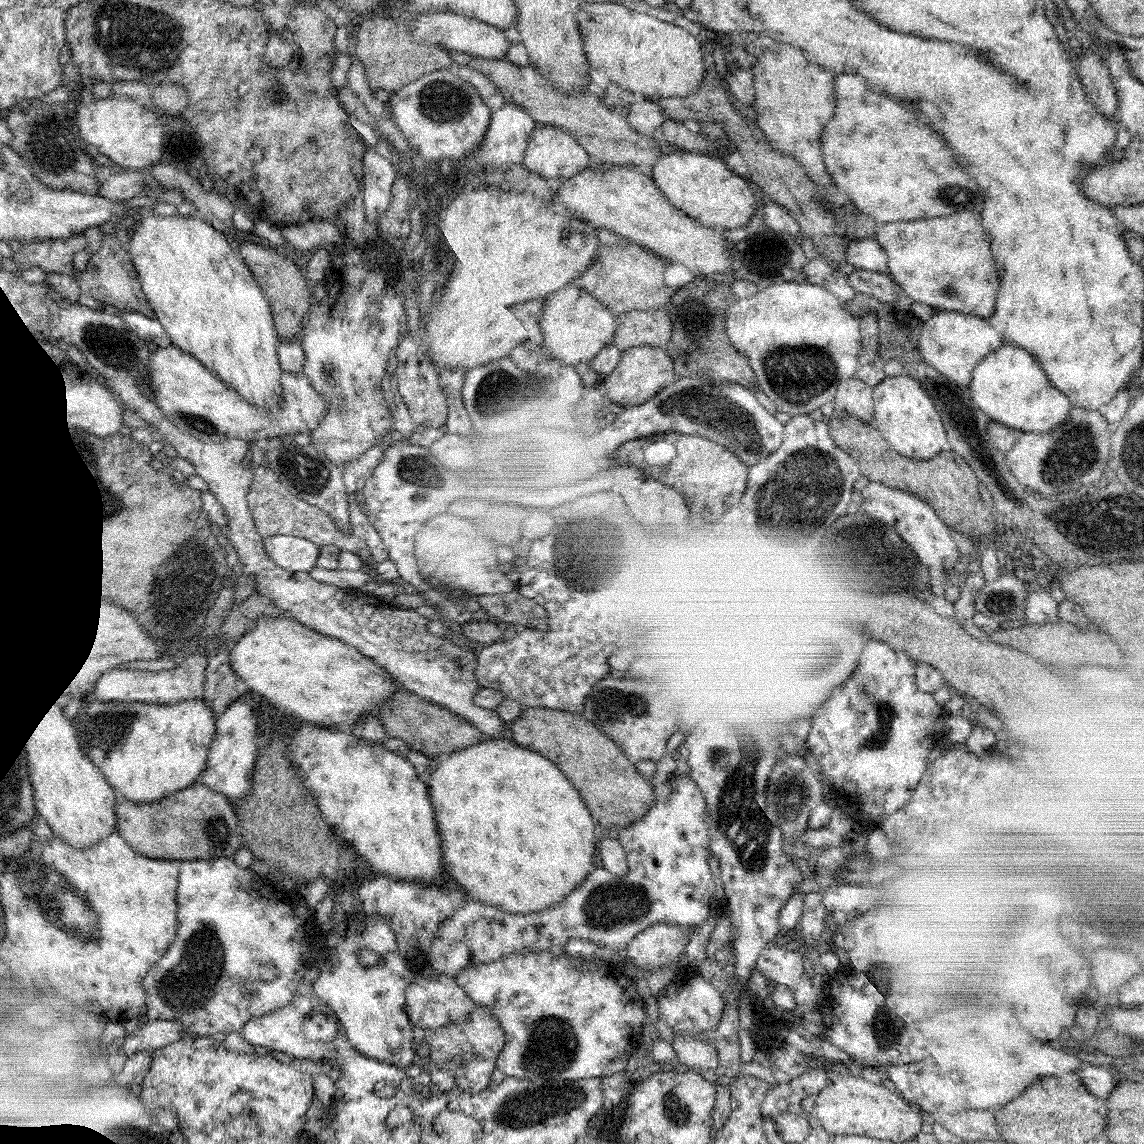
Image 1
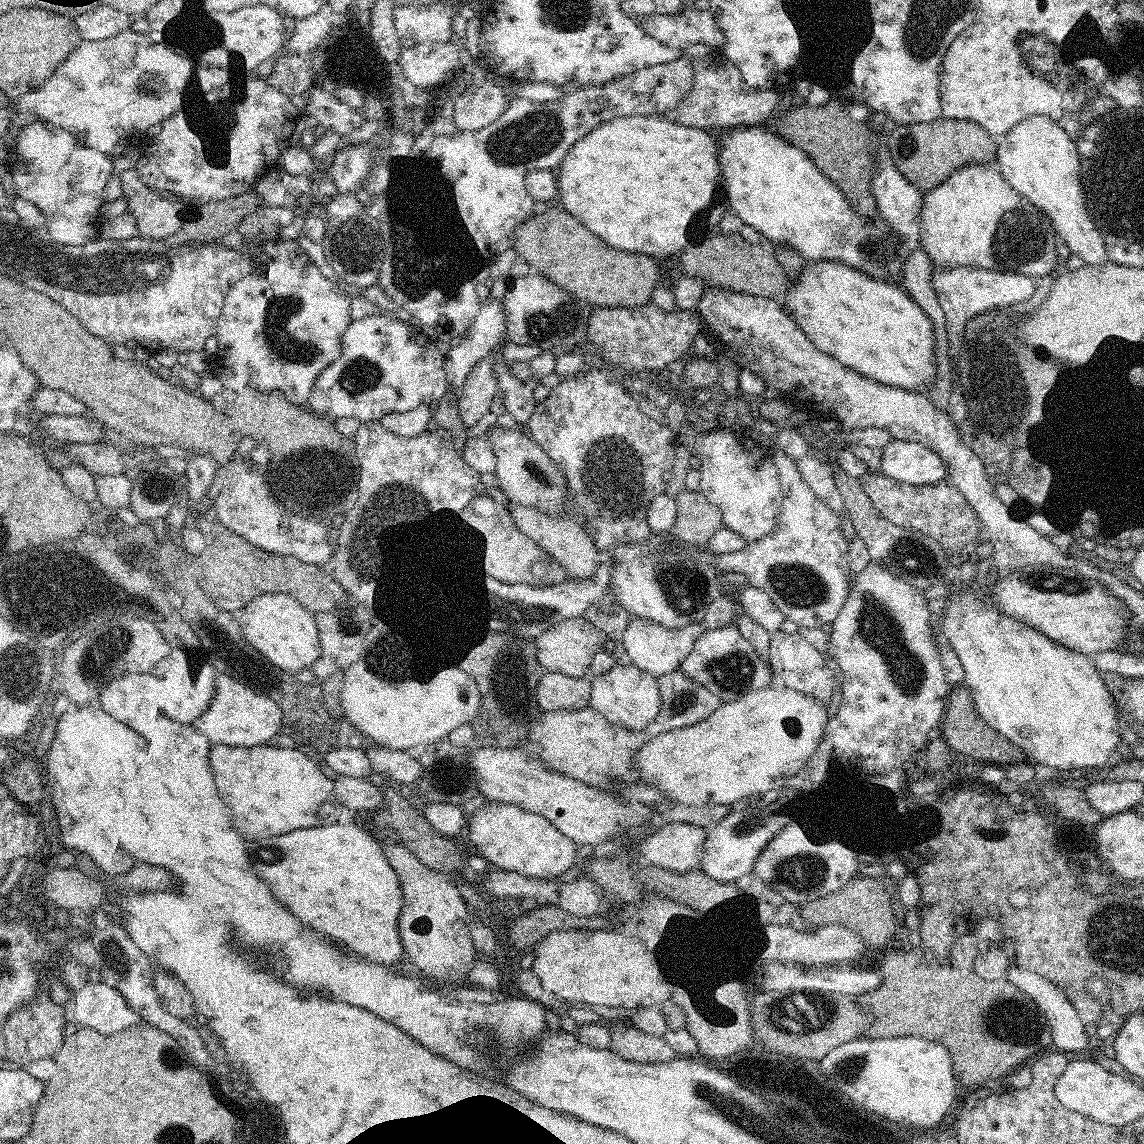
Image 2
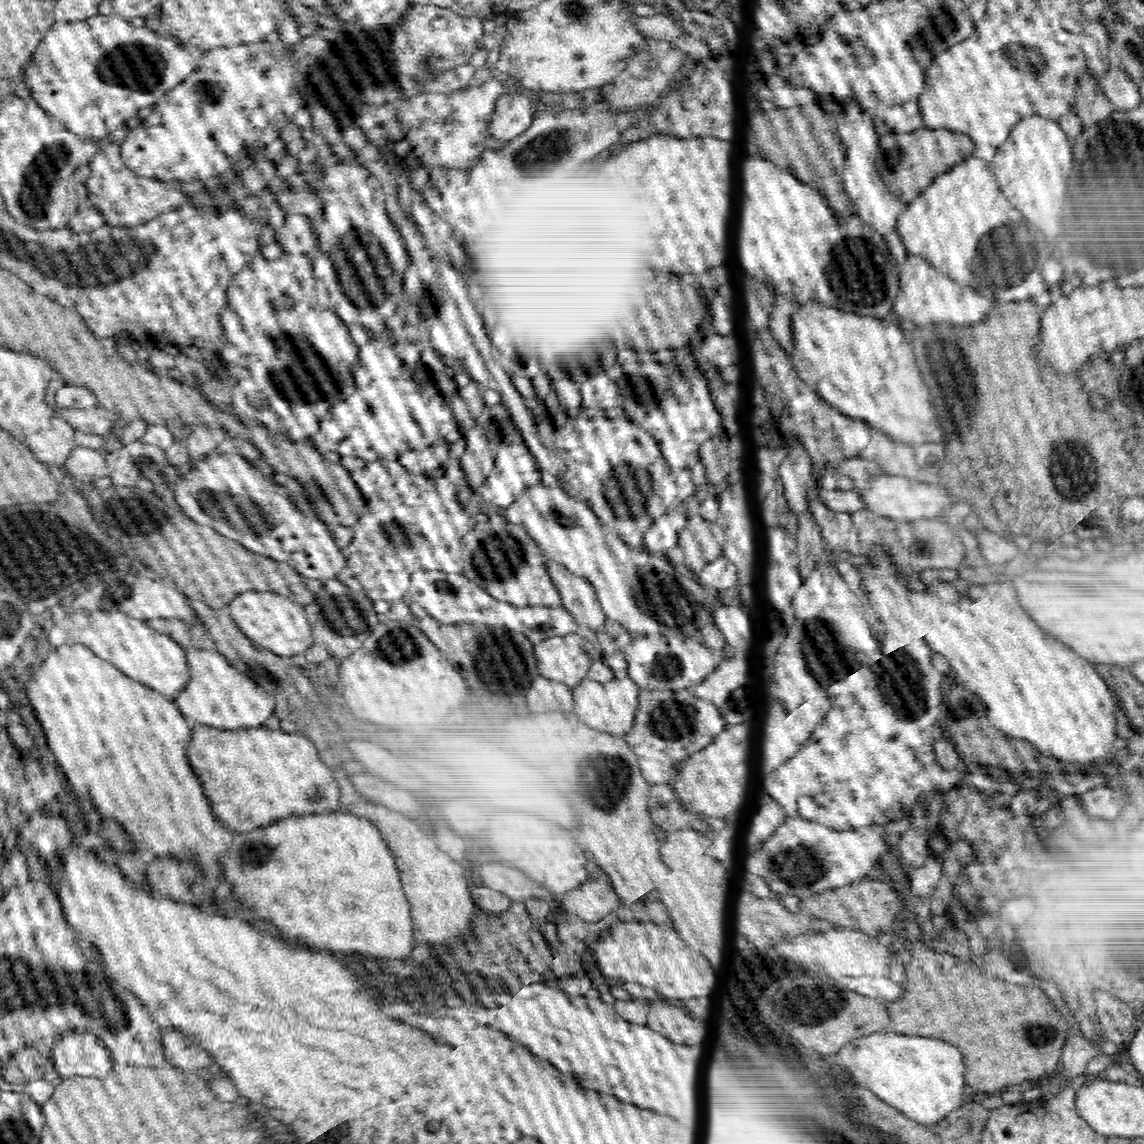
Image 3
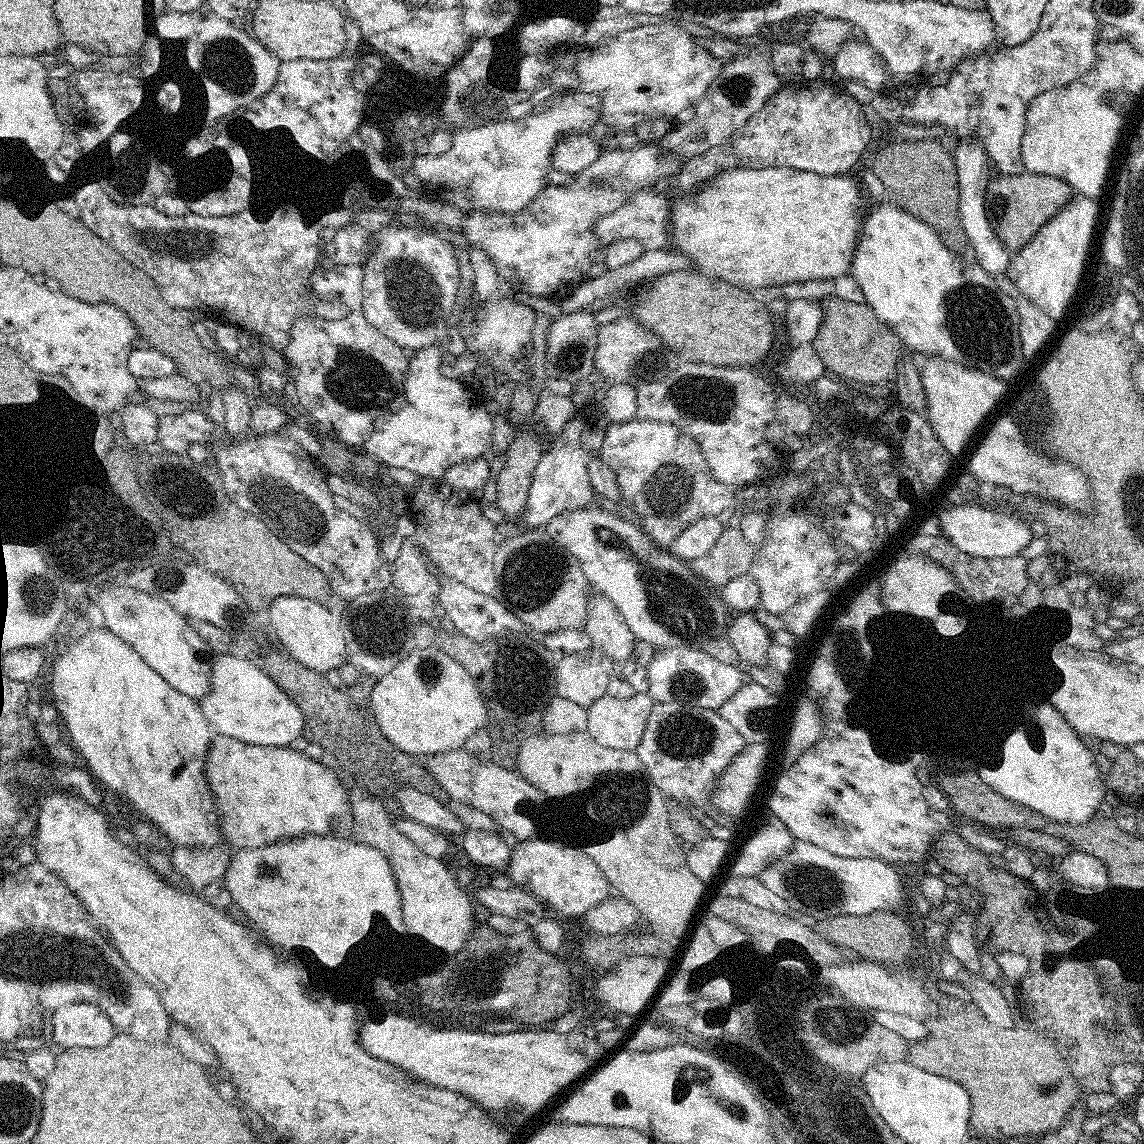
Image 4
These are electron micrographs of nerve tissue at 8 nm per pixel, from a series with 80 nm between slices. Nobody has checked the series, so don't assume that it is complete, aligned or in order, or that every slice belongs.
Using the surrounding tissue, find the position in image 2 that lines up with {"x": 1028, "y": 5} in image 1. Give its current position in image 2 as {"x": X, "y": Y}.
{"x": 243, "y": 1048}

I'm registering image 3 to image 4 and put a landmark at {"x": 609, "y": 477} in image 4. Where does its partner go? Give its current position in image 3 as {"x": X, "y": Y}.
{"x": 568, "y": 469}

